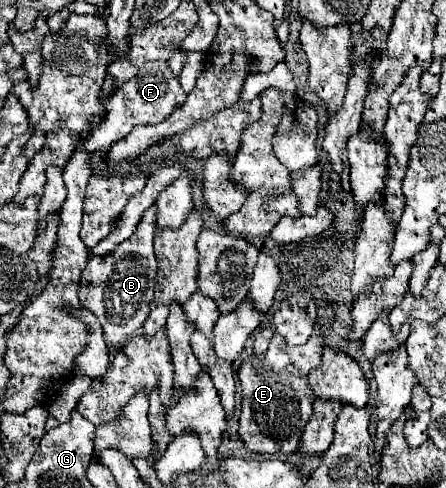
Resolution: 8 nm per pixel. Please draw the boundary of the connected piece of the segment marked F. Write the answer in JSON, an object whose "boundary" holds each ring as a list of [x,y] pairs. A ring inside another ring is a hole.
{"boundary":[[[149,61],[139,69],[139,73],[131,81],[127,81],[123,85],[123,89],[115,91],[115,95],[111,95],[105,101],[107,115],[105,115],[103,125],[99,125],[93,133],[83,137],[81,147],[89,153],[107,151],[107,149],[111,149],[111,145],[115,141],[127,137],[133,131],[133,127],[155,125],[155,123],[161,123],[163,119],[167,119],[177,105],[185,103],[185,99],[187,99],[187,93],[181,89],[179,79],[171,77],[167,63],[165,61]]]}

